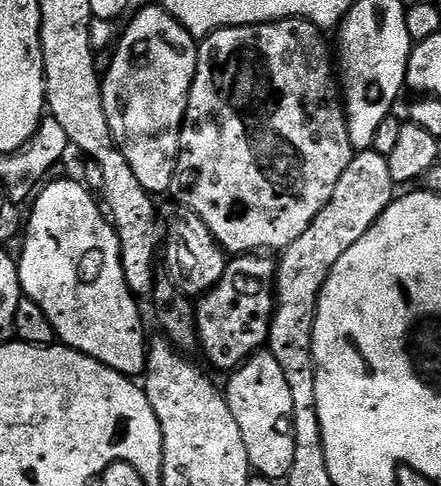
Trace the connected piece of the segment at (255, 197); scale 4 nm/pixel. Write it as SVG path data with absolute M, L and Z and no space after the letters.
M281 18L274 22L261 22L255 26L225 26L223 30L215 30L213 34L209 34L207 38L199 43L196 52L196 75L192 81L192 87L188 93L188 107L184 113L184 126L180 130L180 158L176 162L176 171L174 172L174 180L172 181L171 193L176 194L175 201L179 205L190 208L199 216L206 224L206 228L210 228L210 232L215 236L216 242L229 255L239 256L241 254L255 254L260 251L272 252L268 250L276 250L282 252L290 244L294 244L294 240L298 240L298 236L302 236L302 232L306 232L306 228L310 228L310 224L314 220L314 216L318 216L318 212L322 212L322 208L326 208L326 204L330 200L330 196L334 196L334 187L338 185L338 180L342 180L342 172L346 172L346 167L350 165L350 160L354 153L350 144L350 132L348 131L348 115L344 112L344 99L342 97L341 87L338 85L338 74L334 69L334 54L328 51L328 42L325 31L315 26L312 22L306 21L305 18Z

